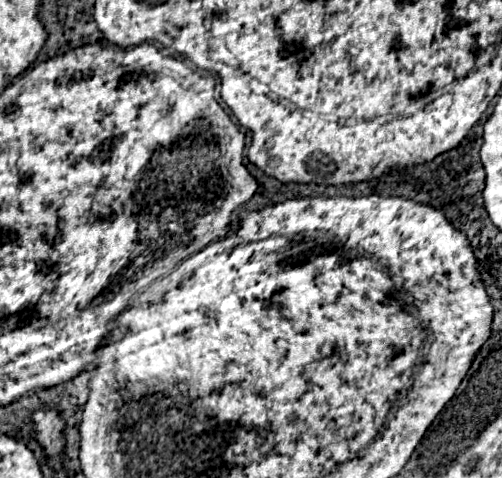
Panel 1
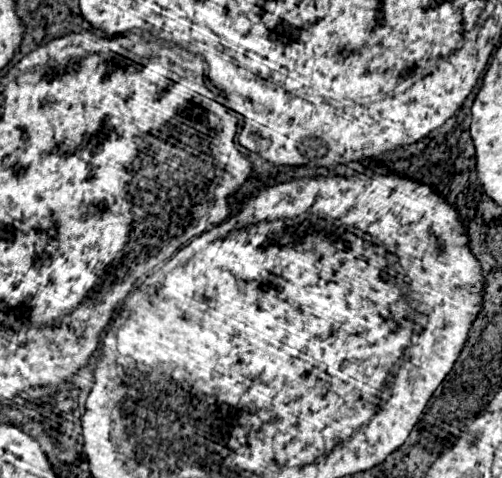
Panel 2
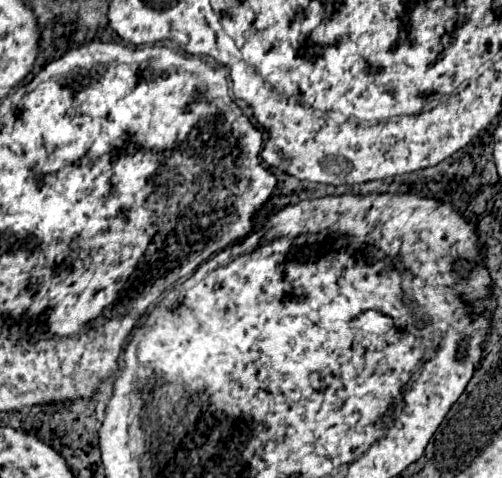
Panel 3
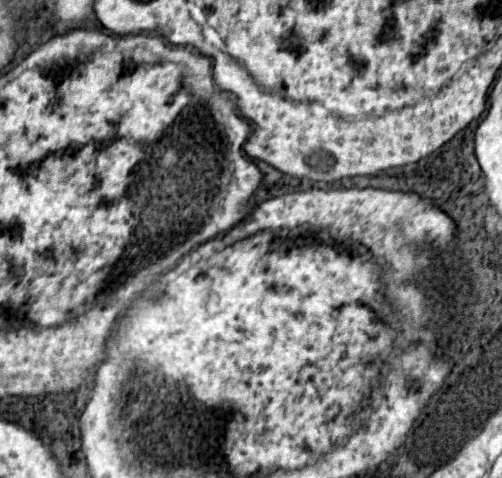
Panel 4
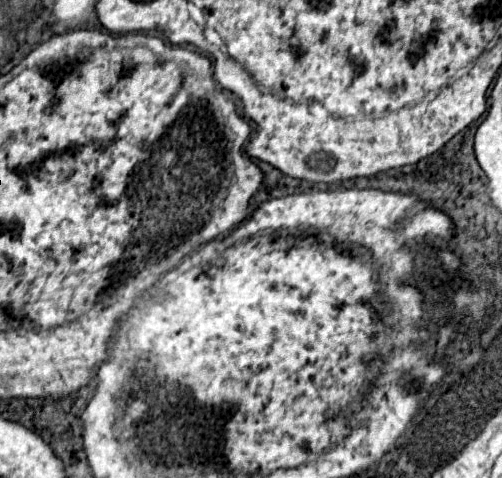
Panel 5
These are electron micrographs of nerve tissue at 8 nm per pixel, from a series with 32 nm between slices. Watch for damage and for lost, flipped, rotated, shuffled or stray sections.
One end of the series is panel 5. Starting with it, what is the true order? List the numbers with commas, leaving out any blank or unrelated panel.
5, 4, 3, 2, 1

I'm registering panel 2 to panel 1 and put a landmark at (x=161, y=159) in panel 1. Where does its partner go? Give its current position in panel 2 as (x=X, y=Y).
(x=151, y=147)

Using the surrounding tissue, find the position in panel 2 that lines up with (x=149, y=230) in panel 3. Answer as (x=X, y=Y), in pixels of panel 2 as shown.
(x=128, y=218)

